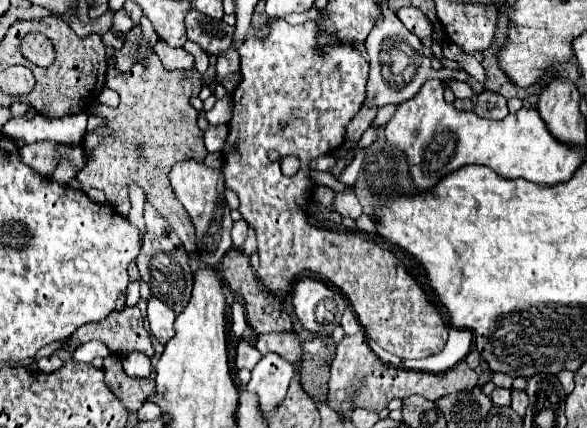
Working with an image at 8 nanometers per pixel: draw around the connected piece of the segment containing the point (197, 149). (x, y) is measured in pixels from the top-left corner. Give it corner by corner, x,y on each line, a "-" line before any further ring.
149,55
143,63
133,65
127,73
119,73
113,67
107,69
107,81
105,85
113,91
119,93
121,103
119,107
111,109
105,107
101,103
97,103
95,107
95,115
105,117
107,125
95,131
87,131
85,139
83,139
83,151
87,155
87,165
79,171
77,181
81,183
81,191
87,189
99,189
105,193
107,203
119,213
119,215
127,215
129,213
129,197
127,197
127,185
129,183
137,183
147,199
155,205
155,209
171,223
171,227
175,229
175,233
179,235
179,239
185,245
187,253
195,251
195,229
187,217
187,211
183,209
183,205
175,199
175,193
169,185
169,171
175,163
179,161
187,161
187,159
195,159
195,161
203,161
207,155
207,149
203,145
203,131
197,127
197,117
199,113
189,105
189,99
199,95
201,91
201,73
191,67
187,71
165,71
165,67
161,65
157,55

